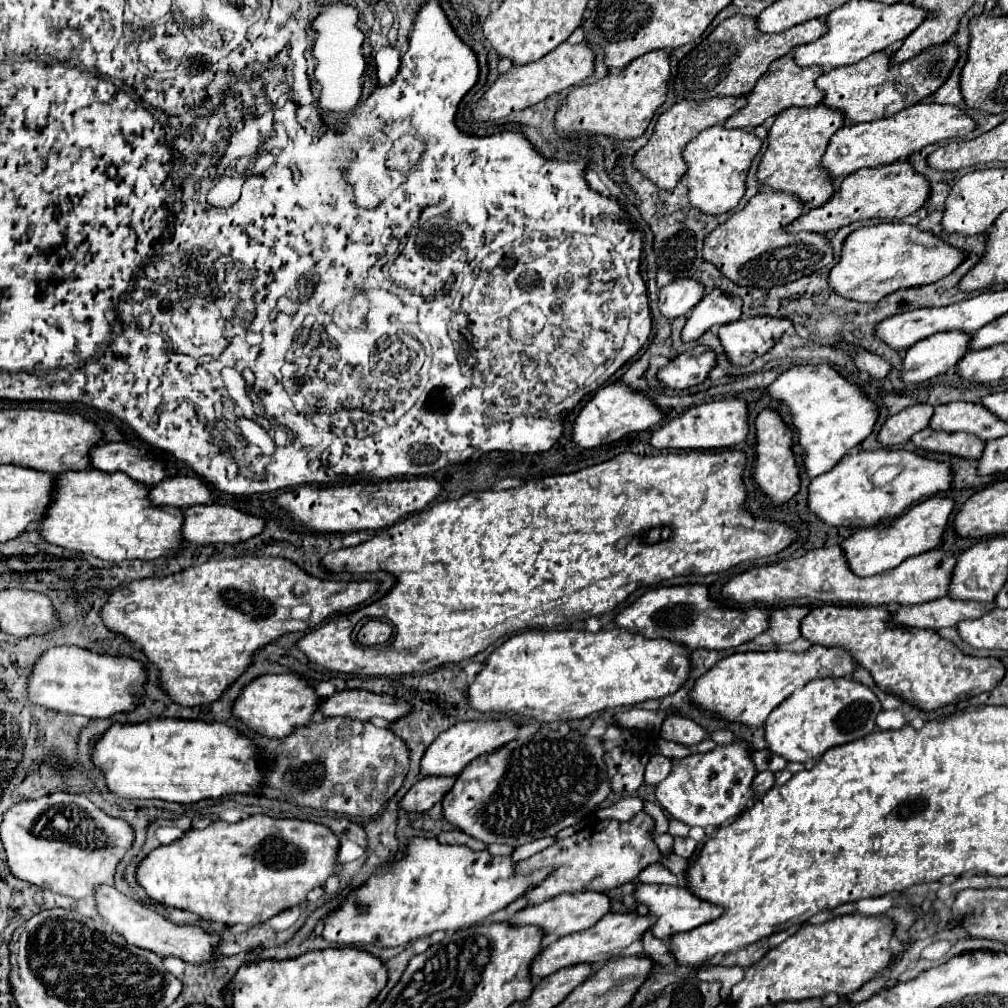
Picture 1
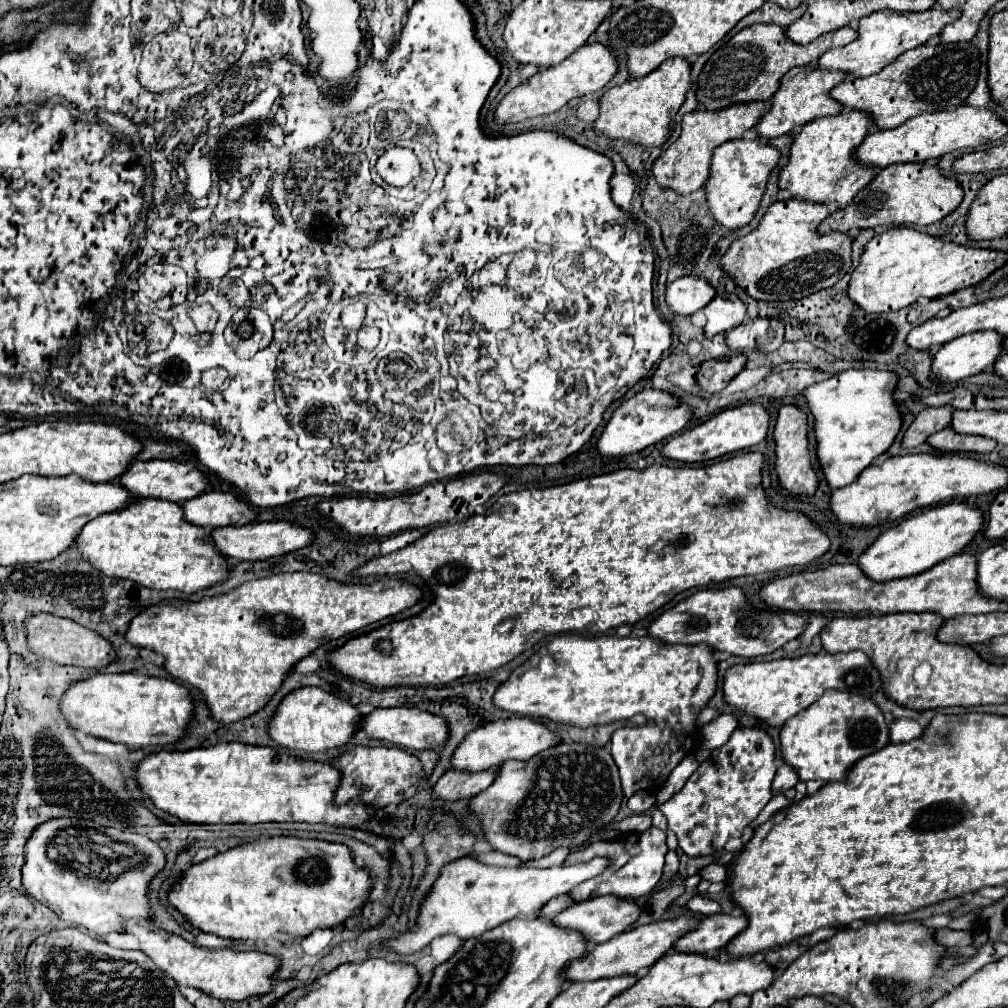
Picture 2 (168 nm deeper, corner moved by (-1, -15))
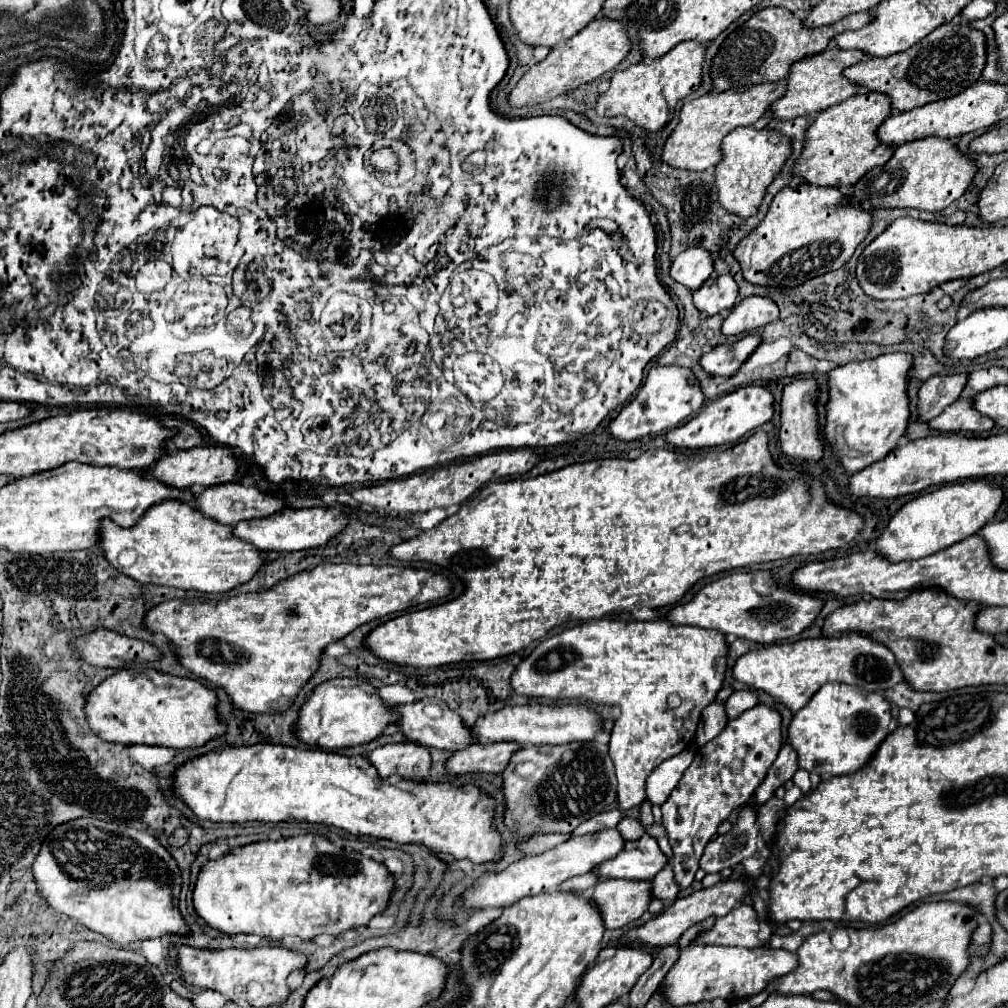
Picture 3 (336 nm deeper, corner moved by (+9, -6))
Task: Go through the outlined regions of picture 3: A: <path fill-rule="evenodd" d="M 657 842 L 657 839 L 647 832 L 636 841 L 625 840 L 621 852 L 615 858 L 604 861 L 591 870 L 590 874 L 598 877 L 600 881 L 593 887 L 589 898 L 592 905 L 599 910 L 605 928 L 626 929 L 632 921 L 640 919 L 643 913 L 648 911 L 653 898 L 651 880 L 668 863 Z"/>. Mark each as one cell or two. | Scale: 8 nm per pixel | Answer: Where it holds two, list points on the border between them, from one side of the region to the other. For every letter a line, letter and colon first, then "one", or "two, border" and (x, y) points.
A: two, border (600, 880), (607, 878), (650, 880)

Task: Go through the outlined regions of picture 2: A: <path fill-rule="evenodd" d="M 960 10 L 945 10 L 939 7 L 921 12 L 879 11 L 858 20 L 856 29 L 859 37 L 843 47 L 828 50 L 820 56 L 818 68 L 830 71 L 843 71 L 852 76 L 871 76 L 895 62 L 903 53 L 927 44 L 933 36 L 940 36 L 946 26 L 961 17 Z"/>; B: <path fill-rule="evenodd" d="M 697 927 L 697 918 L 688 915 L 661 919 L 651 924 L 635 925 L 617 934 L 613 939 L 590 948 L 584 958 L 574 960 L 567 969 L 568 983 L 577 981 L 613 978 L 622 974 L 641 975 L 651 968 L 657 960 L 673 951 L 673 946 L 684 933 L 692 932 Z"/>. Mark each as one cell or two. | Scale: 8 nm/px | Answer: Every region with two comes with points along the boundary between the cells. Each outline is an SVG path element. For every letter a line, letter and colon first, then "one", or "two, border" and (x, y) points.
A: one
B: one

